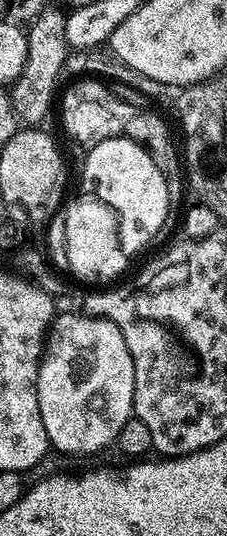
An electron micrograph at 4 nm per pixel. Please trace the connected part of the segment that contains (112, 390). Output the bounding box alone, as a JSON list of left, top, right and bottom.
[37,313,135,454]

